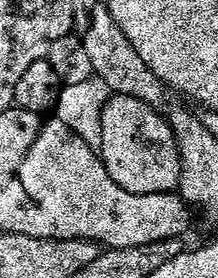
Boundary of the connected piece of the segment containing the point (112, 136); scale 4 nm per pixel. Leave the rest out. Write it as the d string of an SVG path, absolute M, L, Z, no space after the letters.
M110 94L108 101L103 105L99 154L101 164L107 169L111 181L115 181L115 185L127 189L127 193L142 195L143 193L173 191L179 181L181 162L177 152L177 142L171 133L169 123L158 108L147 105L130 95Z

